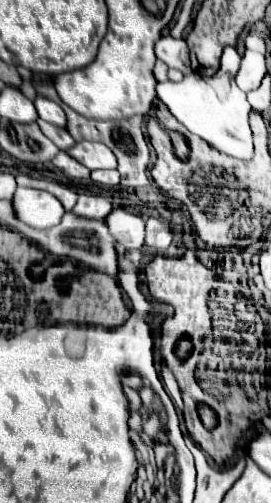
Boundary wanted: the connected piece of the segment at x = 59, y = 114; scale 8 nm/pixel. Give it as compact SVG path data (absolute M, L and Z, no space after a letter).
M36 97L34 101L34 107L38 111L38 117L52 123L52 125L58 125L58 127L66 127L66 113L62 111L62 107L46 97Z

